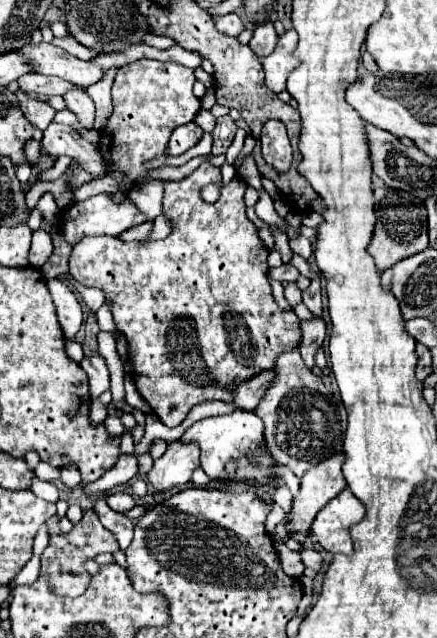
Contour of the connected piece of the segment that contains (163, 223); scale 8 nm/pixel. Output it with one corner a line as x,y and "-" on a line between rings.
161,214
161,216
157,216
157,218
153,220
153,232
151,232
151,236
149,236
145,242
159,240
159,238
167,238
169,232
171,232
171,222
165,218
165,214

